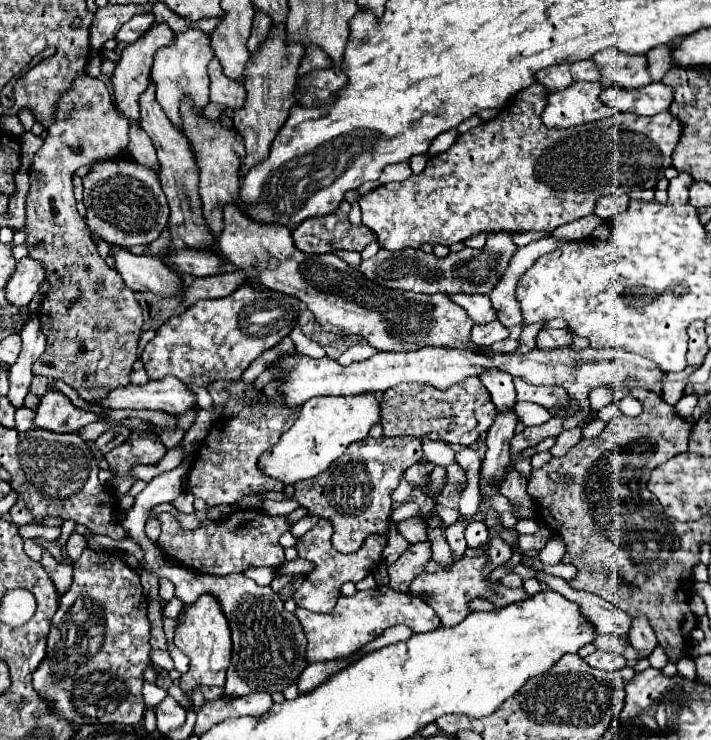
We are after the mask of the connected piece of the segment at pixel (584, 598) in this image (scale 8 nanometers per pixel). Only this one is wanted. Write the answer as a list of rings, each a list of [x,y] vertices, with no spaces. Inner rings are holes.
[[[536,570],[536,580],[546,584],[550,590],[560,592],[566,600],[572,600],[580,606],[580,612],[594,624],[598,634],[614,634],[620,638],[626,638],[630,630],[630,616],[622,610],[618,610],[614,604],[608,604],[604,598],[588,592],[580,592],[572,588],[564,578],[546,574],[542,570]]]

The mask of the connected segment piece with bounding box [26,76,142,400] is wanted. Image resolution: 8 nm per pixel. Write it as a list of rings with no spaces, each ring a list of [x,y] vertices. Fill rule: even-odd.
[[[78,76],[74,88],[62,96],[56,112],[56,122],[48,128],[46,146],[36,152],[34,162],[28,170],[30,196],[26,200],[26,244],[30,248],[30,256],[46,266],[48,282],[52,286],[52,290],[44,296],[44,306],[38,312],[42,320],[42,330],[46,334],[46,350],[34,362],[34,374],[52,380],[64,380],[84,400],[100,400],[102,396],[108,396],[112,388],[130,382],[132,366],[138,360],[142,310],[134,298],[134,292],[126,288],[122,276],[100,258],[90,230],[76,210],[72,176],[84,164],[100,158],[112,158],[120,150],[124,150],[128,146],[128,132],[130,122],[116,112],[108,88],[98,78]]]

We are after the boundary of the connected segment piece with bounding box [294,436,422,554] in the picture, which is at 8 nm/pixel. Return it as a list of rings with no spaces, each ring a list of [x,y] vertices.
[[[364,438],[350,444],[340,460],[330,464],[328,472],[320,472],[312,480],[300,480],[294,492],[294,500],[306,506],[320,518],[332,520],[334,536],[332,544],[338,552],[350,554],[360,548],[370,534],[388,534],[388,516],[392,510],[392,492],[400,484],[400,474],[422,458],[420,438]]]

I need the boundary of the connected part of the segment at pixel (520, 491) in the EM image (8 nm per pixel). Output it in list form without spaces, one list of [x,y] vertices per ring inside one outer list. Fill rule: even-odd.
[[[510,470],[500,492],[518,506],[518,512],[514,512],[518,518],[534,518],[534,500],[530,500],[526,494],[526,476],[522,476],[518,470]]]

